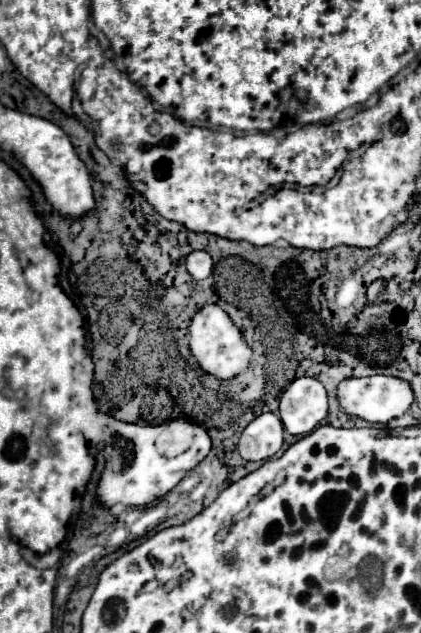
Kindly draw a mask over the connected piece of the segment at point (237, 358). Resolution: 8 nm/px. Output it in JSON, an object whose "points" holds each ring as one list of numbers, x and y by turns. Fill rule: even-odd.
{"points":[[217,305,203,307,193,317,193,321,189,325,189,335,191,335,191,351,207,373,211,373,219,379,229,379,247,369,249,359,251,359,251,349,247,347,241,331,233,325,229,315,221,307,217,307]]}

